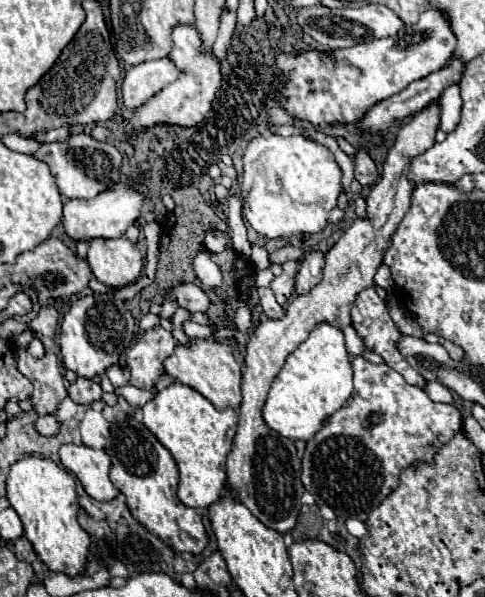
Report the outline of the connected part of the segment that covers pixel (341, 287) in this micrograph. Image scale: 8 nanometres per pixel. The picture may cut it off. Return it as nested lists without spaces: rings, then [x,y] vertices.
[[[434,101],[422,113],[414,115],[398,133],[380,181],[372,187],[368,203],[368,219],[356,219],[354,225],[338,239],[338,243],[326,253],[326,267],[322,281],[306,295],[298,295],[286,309],[282,319],[268,319],[258,325],[246,347],[246,369],[242,375],[242,405],[238,411],[238,429],[232,441],[226,463],[226,485],[238,491],[240,501],[270,529],[288,533],[296,525],[300,513],[300,497],[304,493],[300,481],[300,459],[290,439],[284,439],[272,431],[262,419],[262,407],[266,403],[268,389],[274,377],[280,373],[286,357],[310,335],[310,331],[322,321],[348,327],[350,309],[356,295],[374,285],[374,273],[382,265],[382,255],[390,245],[390,237],[408,213],[412,183],[408,181],[410,161],[434,145],[434,135],[440,125],[440,105]]]

